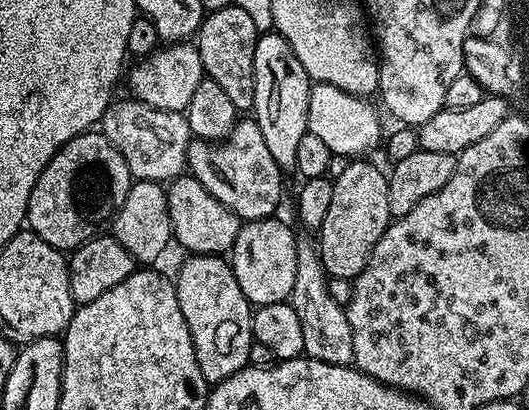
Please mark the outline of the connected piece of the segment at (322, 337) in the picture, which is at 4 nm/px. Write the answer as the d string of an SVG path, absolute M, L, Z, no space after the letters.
M302 236L298 238L298 259L296 260L296 284L292 284L289 296L290 307L300 320L304 331L305 357L315 358L328 364L348 366L354 361L352 352L352 328L344 307L333 300L329 292L328 275L322 266L315 243Z

